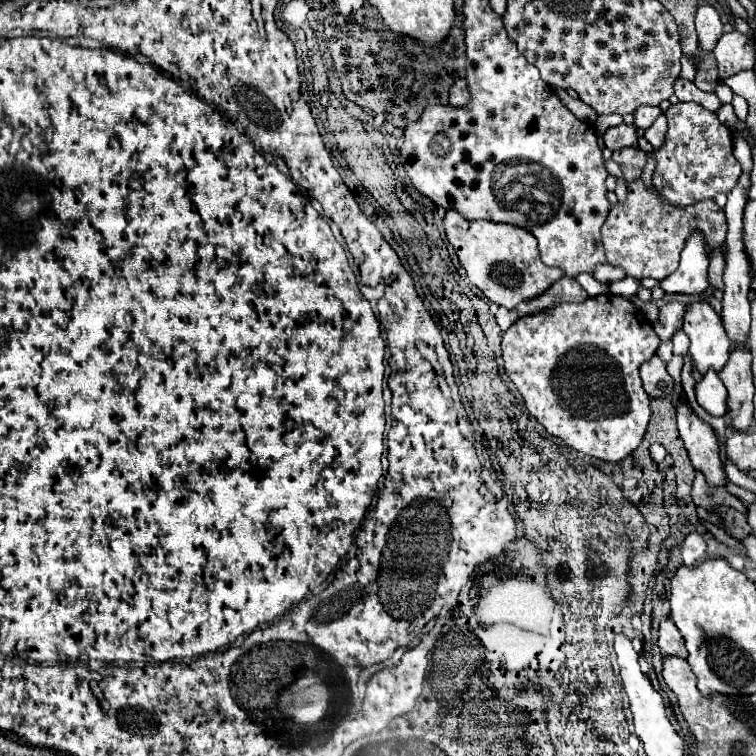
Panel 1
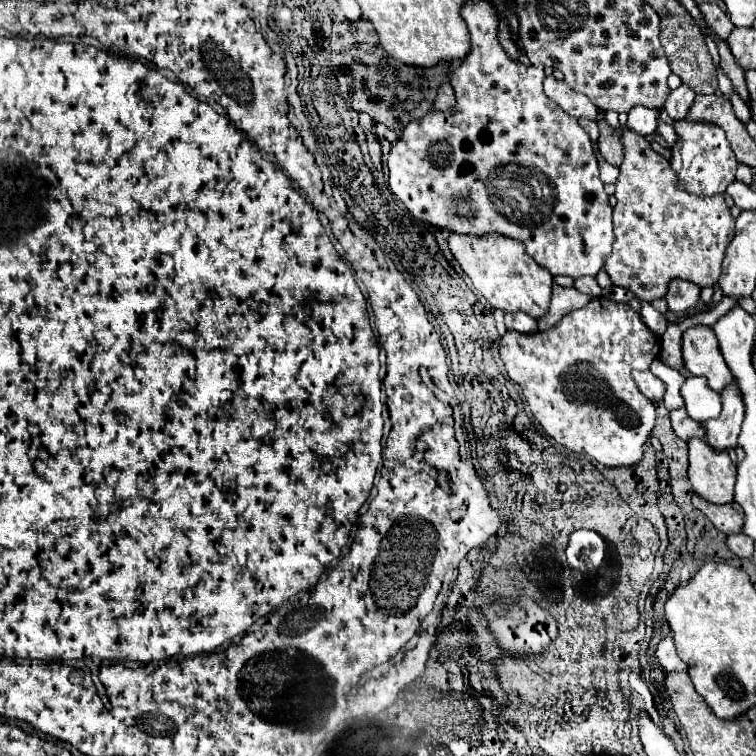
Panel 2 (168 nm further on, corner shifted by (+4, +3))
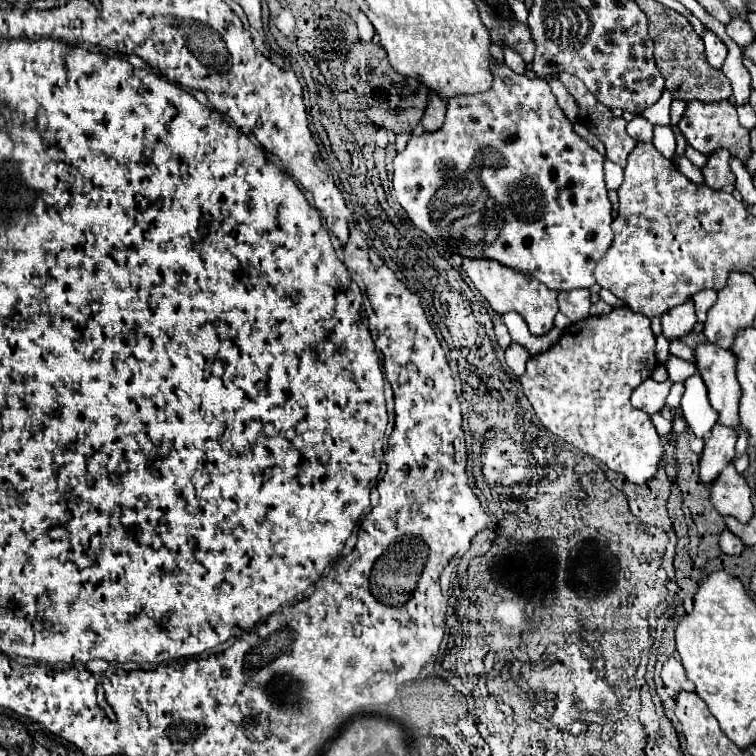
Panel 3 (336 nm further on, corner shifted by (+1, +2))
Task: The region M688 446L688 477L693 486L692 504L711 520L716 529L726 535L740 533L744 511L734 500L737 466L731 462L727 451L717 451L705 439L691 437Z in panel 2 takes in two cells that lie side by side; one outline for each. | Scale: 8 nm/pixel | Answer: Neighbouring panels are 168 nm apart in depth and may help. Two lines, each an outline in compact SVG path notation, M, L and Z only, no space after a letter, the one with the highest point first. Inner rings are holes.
M691 437L688 446L688 477L694 493L707 502L733 502L737 466L727 451L717 451L705 439Z
M694 493L692 504L695 509L703 512L711 520L716 529L726 535L740 533L743 526L744 511L735 500L729 503L715 504Z

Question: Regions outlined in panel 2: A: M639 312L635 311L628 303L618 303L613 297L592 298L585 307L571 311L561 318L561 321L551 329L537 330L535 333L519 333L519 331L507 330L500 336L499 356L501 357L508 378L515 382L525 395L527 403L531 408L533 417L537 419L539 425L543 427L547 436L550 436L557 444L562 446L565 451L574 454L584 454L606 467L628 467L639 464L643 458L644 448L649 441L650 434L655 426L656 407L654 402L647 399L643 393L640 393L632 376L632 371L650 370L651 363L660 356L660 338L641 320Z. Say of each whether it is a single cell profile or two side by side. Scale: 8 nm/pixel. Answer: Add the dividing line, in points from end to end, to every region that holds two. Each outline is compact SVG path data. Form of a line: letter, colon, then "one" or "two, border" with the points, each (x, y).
A: one

